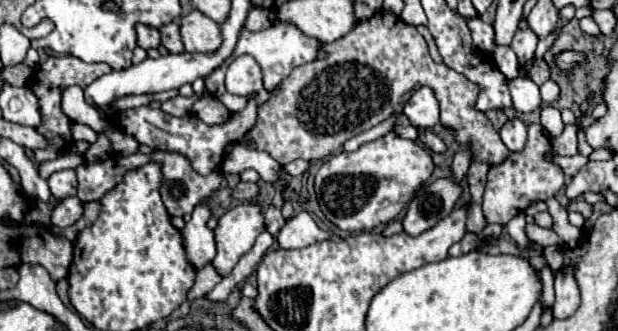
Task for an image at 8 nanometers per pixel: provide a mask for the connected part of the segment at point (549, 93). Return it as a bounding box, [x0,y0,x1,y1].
[541,81,559,103]

